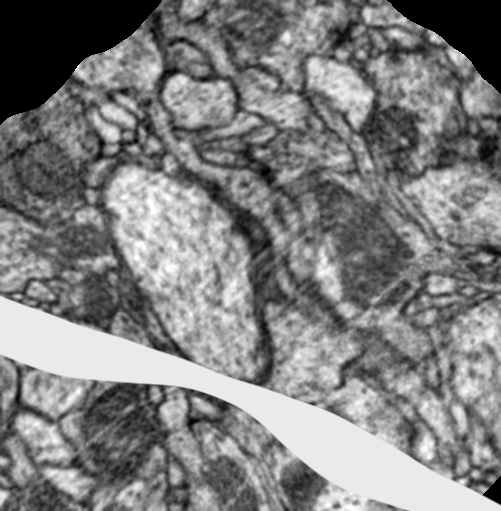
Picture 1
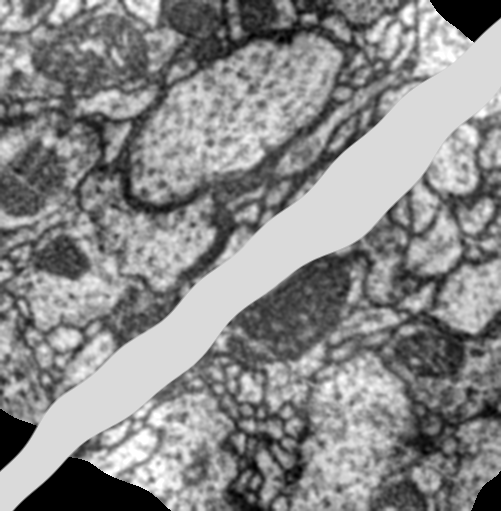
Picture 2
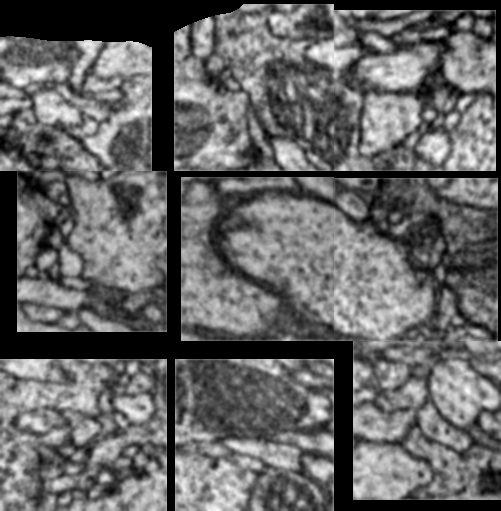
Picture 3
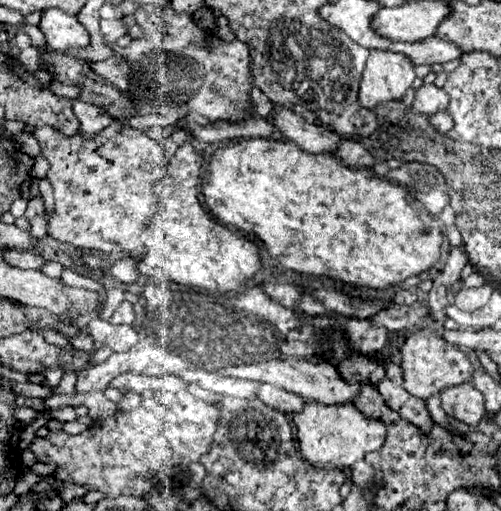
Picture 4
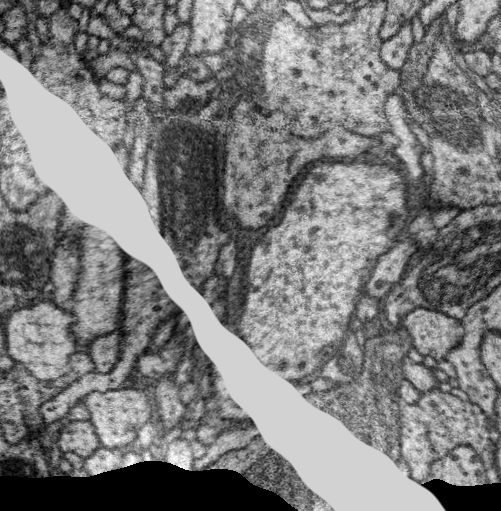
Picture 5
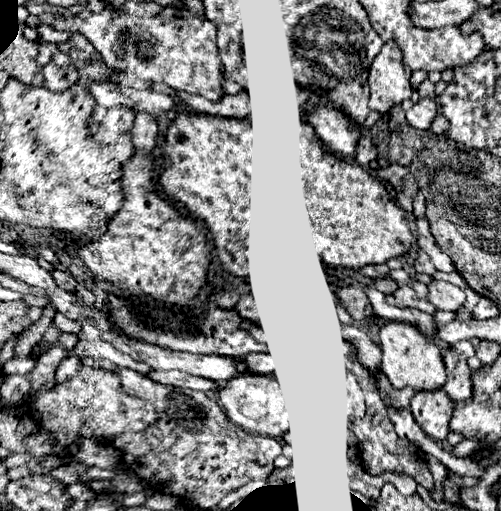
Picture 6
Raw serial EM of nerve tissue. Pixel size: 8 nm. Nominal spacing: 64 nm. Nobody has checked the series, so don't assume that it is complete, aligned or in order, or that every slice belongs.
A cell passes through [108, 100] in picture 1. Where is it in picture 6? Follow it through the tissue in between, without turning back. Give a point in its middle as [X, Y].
[443, 294]

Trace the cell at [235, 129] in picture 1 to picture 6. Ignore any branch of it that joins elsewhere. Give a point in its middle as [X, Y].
[259, 364]

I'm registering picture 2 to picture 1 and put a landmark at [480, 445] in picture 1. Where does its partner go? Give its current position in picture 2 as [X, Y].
[118, 434]

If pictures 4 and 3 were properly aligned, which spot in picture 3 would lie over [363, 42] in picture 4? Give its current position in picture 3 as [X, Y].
[358, 88]

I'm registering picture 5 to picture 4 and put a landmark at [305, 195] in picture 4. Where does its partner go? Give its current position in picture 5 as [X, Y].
[331, 255]

